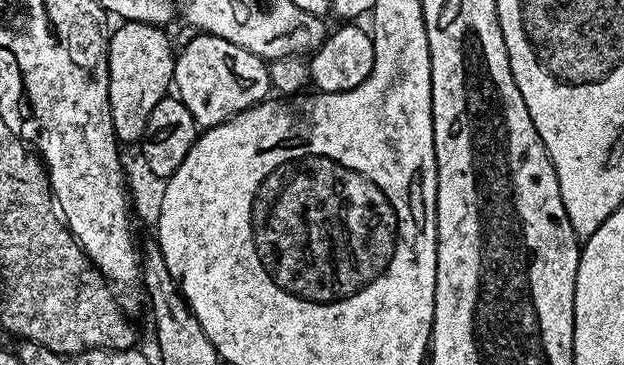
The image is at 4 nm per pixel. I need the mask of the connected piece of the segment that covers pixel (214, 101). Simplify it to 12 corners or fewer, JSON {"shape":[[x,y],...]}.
{"shape":[[194,34],[172,88],[202,130],[272,92],[267,61]]}

